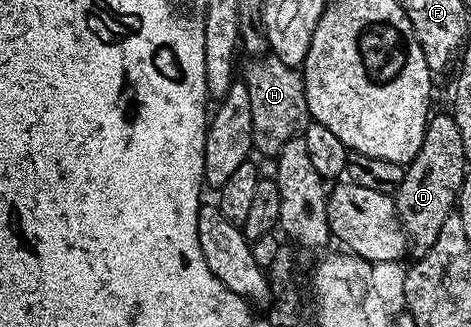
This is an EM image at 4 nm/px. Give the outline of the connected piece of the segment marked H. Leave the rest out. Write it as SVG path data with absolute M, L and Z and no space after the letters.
M257 56L245 66L243 81L251 96L253 149L259 155L275 156L287 140L298 137L310 121L302 71L272 56Z

